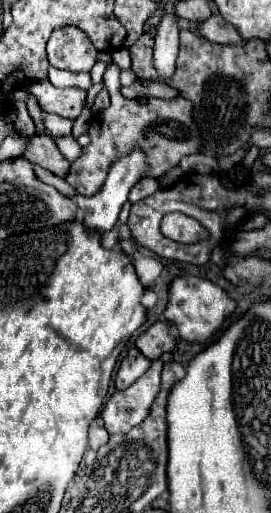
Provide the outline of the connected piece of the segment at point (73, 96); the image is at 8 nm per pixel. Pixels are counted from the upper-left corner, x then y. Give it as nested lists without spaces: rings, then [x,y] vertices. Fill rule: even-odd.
[[[50,80],[30,84],[28,92],[38,98],[44,112],[54,112],[64,118],[78,118],[82,106],[86,104],[86,92],[78,88],[58,88]]]

